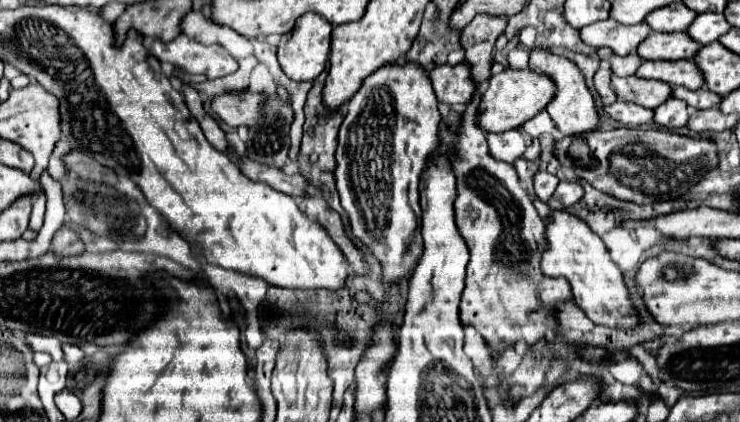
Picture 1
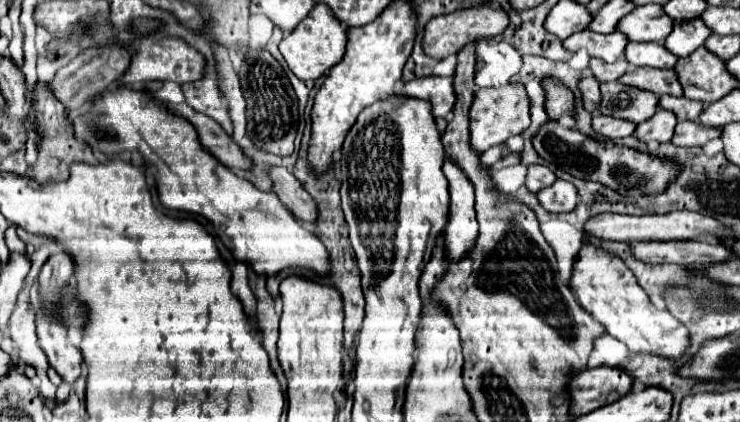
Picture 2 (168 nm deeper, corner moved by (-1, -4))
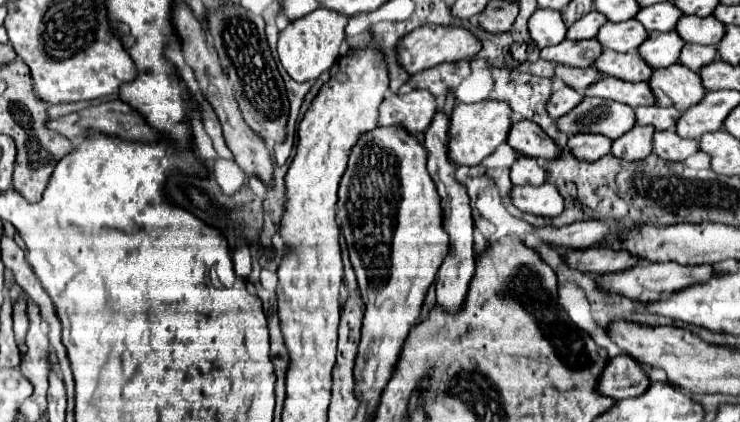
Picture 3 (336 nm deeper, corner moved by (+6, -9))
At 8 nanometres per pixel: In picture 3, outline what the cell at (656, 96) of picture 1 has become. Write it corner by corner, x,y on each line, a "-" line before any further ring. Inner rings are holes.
584,97
584,101
576,105
570,115
558,119
556,125
568,135
602,133
610,139
618,139
636,125
636,119
634,107
626,107
624,103
614,103
610,99

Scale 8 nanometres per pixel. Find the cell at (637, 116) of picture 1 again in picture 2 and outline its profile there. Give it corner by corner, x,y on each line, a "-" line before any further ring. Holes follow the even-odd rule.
595,114
591,126
593,126
593,130
595,130
599,136
609,138
609,140
617,140
617,138
631,136
633,130
635,130
635,124
621,122
621,120
617,120
617,118
605,118
603,114

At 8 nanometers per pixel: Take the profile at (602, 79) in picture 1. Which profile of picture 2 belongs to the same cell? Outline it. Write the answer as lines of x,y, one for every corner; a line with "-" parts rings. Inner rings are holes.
585,76
579,80
579,90
581,90
581,100
583,100
583,108
593,112
597,110
597,102
601,102
601,90
599,90
599,82
593,76

